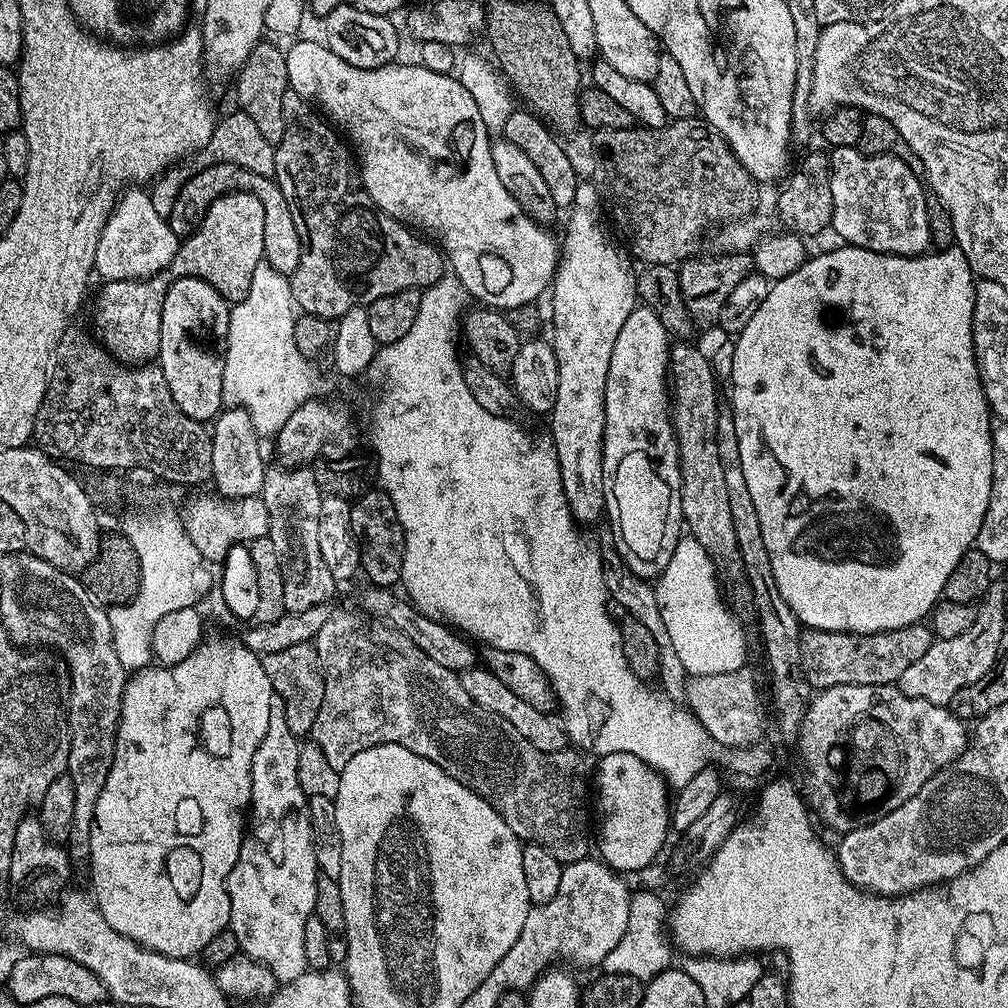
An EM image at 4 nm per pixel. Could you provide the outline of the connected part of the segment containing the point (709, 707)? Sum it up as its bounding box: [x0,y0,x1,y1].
[686,668,764,750]

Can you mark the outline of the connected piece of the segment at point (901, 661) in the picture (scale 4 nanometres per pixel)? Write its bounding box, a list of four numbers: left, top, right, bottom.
[800,623,932,690]

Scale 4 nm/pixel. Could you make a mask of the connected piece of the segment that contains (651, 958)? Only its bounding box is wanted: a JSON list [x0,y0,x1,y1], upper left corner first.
[602,890,673,982]

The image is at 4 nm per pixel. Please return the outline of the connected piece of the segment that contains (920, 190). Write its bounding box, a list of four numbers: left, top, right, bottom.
[826,147,932,256]

